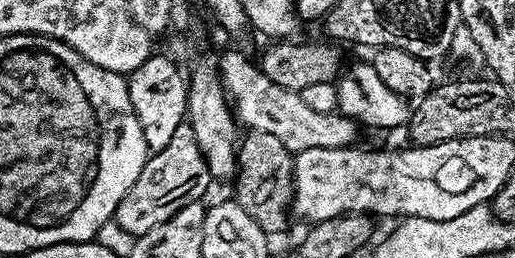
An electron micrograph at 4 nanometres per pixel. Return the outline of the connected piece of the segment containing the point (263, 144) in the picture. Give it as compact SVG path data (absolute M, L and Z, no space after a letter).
M257 129L245 132L238 145L236 164L238 166L234 184L234 200L244 208L246 215L262 227L269 235L280 233L288 225L294 191L294 155L274 135Z

